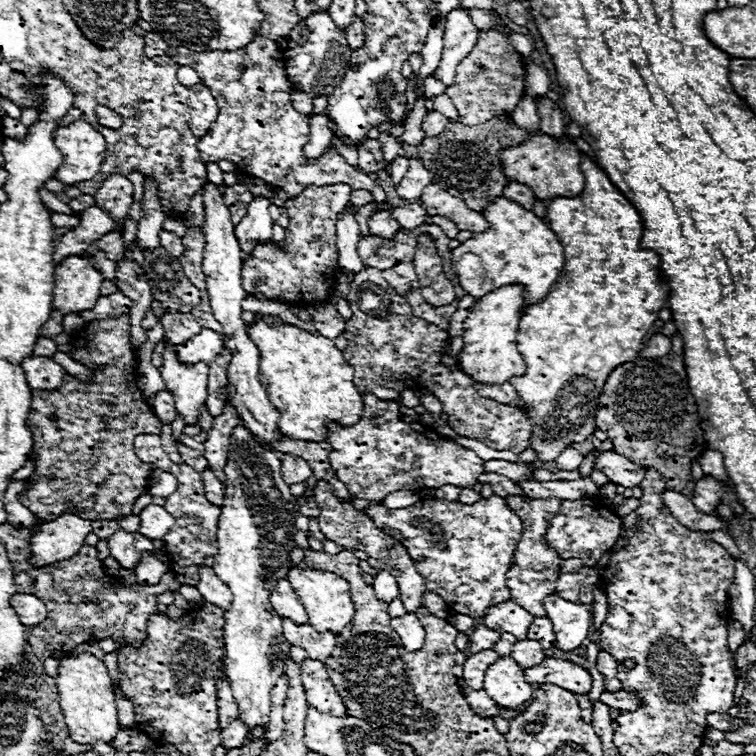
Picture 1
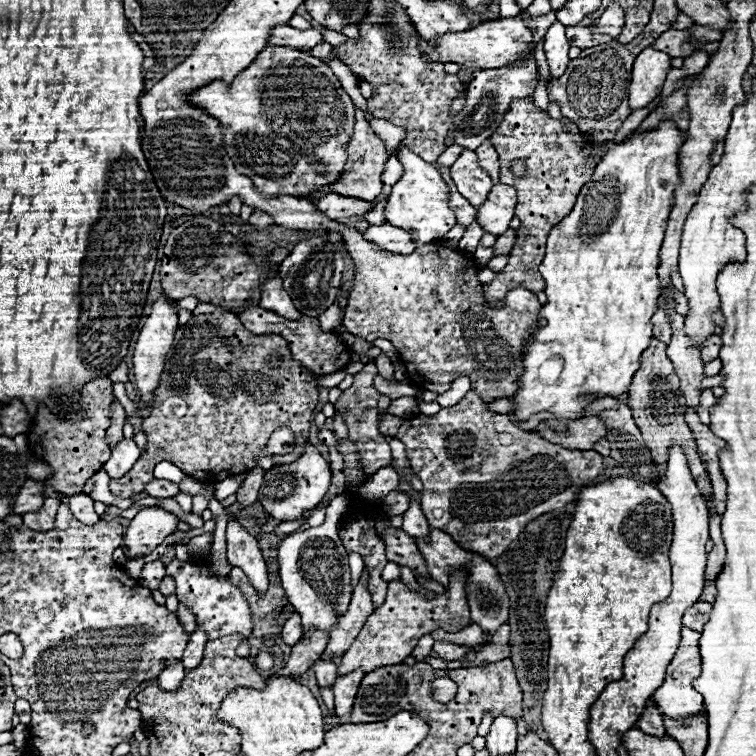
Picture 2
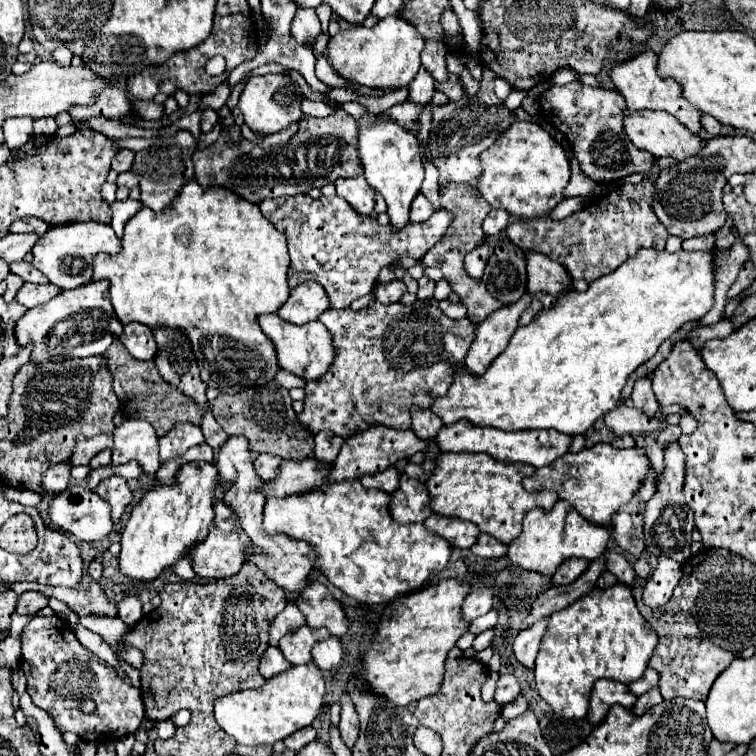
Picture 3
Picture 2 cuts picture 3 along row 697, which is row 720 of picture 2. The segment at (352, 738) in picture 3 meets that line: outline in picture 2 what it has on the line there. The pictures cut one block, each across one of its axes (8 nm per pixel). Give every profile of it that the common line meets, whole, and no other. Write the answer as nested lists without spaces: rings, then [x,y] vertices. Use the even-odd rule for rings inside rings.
[[[358,668],[350,674],[344,674],[344,676],[338,676],[332,684],[332,690],[334,690],[334,710],[338,714],[338,718],[342,722],[350,722],[350,712],[352,712],[352,706],[354,706],[354,698],[356,698],[356,692],[358,692],[358,684],[362,680],[364,672]]]

